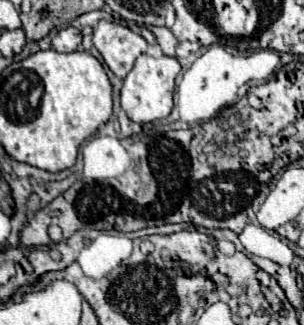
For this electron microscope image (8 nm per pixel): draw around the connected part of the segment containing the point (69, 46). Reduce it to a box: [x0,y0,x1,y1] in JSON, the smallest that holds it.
[52,26,82,52]

